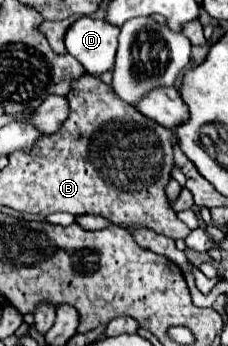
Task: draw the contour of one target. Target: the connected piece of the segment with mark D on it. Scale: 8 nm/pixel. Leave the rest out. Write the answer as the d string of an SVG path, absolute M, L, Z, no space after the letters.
M81 16L69 26L65 34L65 48L83 64L85 72L99 76L115 64L117 36L117 26L107 24L105 20Z

